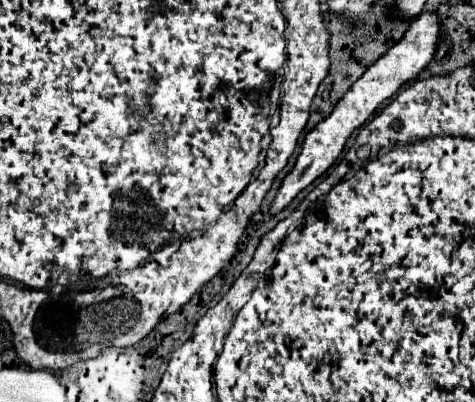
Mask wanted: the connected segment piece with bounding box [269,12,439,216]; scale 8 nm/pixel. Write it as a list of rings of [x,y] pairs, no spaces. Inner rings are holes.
[[[423,12],[417,20],[411,22],[411,26],[403,34],[403,38],[393,48],[389,48],[375,64],[371,64],[367,68],[367,72],[347,90],[347,94],[337,102],[335,110],[305,136],[293,170],[283,178],[275,200],[271,202],[269,216],[283,212],[303,188],[307,188],[313,180],[317,180],[339,158],[347,138],[353,134],[353,130],[357,130],[359,126],[365,124],[365,120],[377,110],[377,106],[381,102],[391,98],[405,82],[417,78],[417,74],[433,60],[433,56],[437,52],[437,40],[439,40],[437,14]]]

